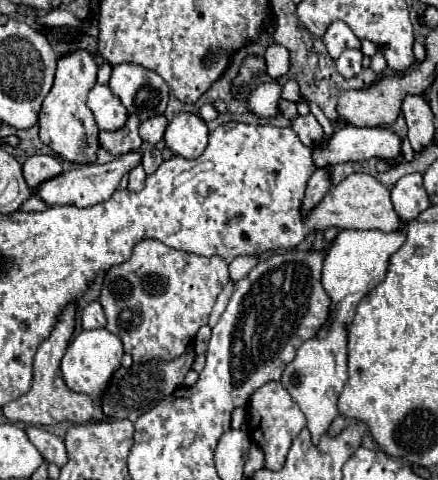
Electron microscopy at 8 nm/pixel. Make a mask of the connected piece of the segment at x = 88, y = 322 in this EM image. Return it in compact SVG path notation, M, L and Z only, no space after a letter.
M93 301L93 303L89 303L83 309L81 323L83 323L83 329L99 329L99 327L105 327L105 315L103 315L103 307L101 307L99 301Z

